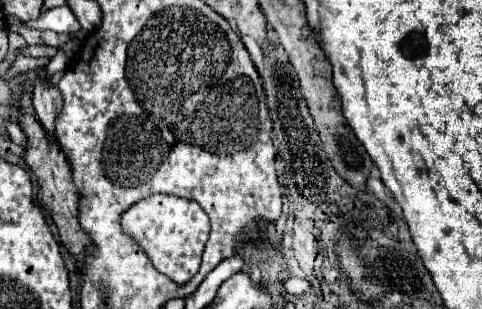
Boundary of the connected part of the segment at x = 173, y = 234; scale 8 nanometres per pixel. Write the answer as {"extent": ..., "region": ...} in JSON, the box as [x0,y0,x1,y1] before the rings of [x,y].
{"extent":[120,194,210,284],"region":[[[154,194],[126,210],[120,223],[126,234],[138,240],[154,267],[176,284],[188,282],[198,272],[210,232],[210,220],[196,202],[178,196]]]}

